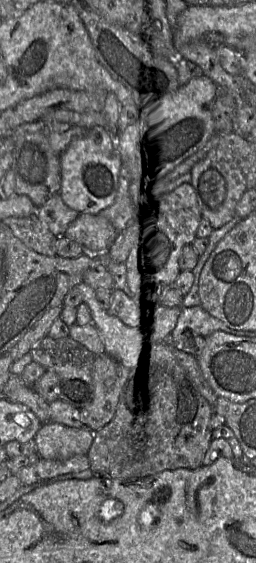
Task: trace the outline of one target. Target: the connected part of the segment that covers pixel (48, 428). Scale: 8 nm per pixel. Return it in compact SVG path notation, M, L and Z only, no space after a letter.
M43 423L34 441L41 459L63 461L77 455L87 455L94 432L86 427L72 428L63 424Z

